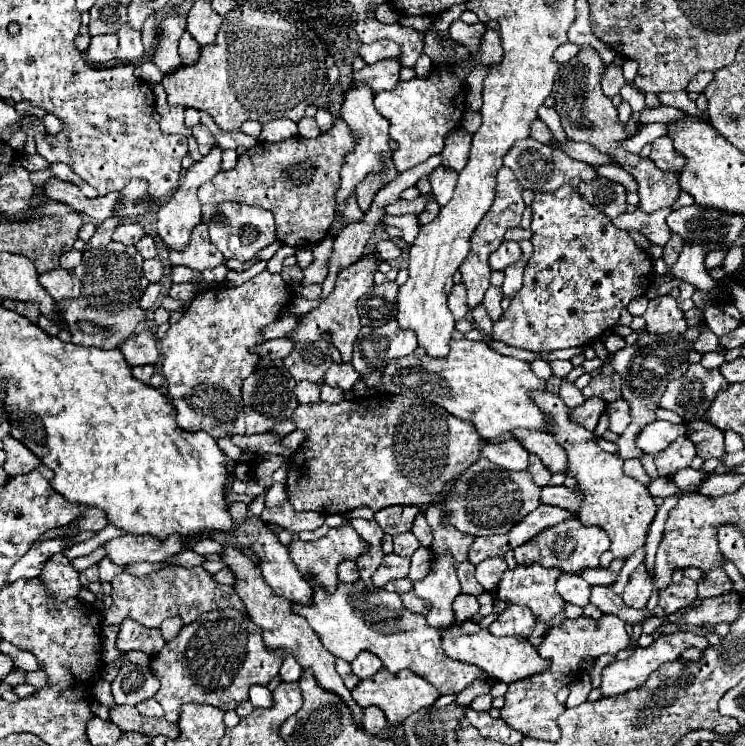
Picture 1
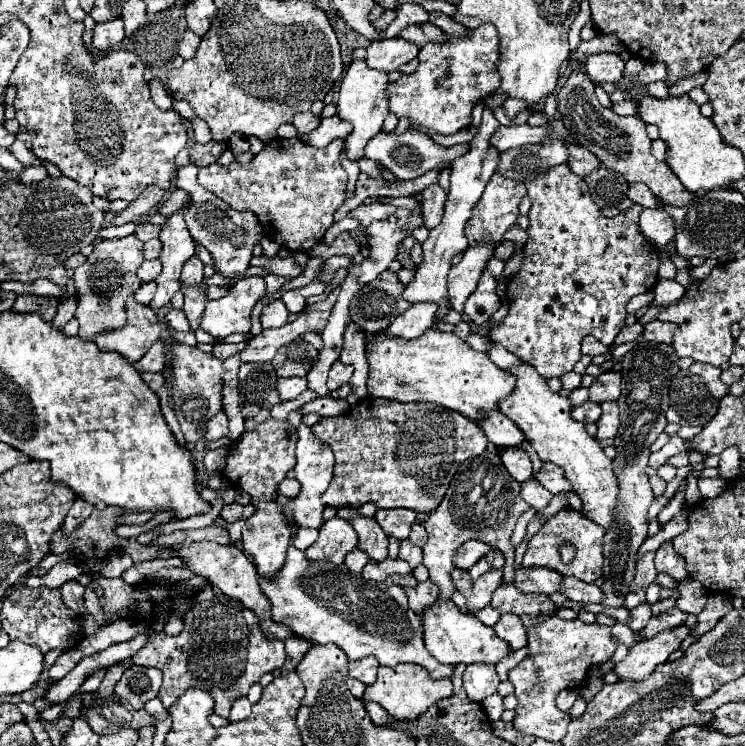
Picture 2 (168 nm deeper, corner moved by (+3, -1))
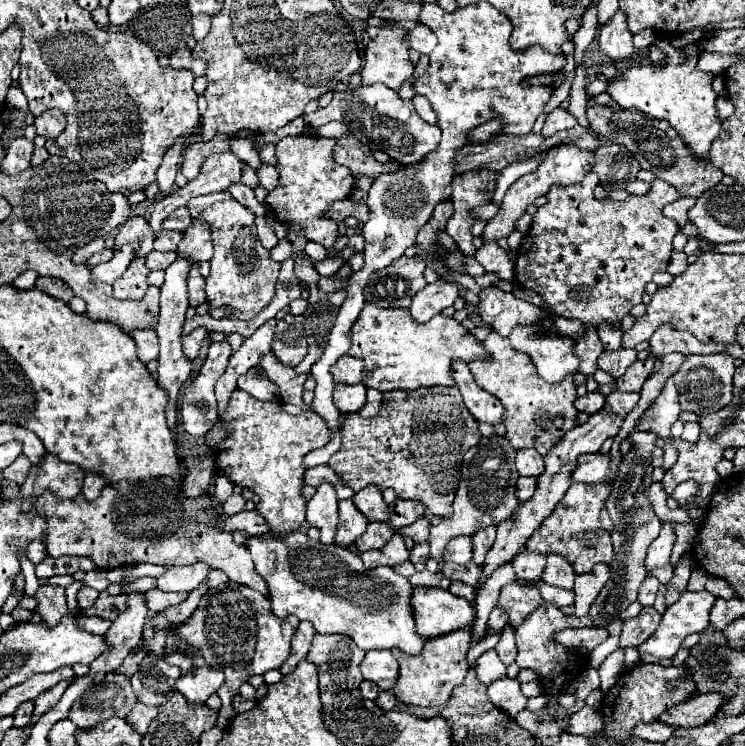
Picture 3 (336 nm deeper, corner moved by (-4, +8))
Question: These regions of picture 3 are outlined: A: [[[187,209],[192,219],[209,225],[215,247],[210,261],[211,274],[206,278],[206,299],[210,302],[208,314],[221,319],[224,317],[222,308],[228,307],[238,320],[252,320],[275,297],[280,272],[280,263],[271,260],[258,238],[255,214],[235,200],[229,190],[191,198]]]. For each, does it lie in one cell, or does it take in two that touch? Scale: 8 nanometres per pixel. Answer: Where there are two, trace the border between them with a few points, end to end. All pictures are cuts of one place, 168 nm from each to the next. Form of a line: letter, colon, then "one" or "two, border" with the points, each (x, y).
A: one

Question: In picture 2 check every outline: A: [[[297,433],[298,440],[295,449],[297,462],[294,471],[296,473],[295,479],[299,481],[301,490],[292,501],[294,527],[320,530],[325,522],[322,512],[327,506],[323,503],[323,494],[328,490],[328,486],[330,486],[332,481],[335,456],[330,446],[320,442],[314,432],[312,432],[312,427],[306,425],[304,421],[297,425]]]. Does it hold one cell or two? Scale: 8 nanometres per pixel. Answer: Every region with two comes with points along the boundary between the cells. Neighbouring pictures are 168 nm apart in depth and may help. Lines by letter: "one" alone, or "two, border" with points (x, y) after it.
A: one

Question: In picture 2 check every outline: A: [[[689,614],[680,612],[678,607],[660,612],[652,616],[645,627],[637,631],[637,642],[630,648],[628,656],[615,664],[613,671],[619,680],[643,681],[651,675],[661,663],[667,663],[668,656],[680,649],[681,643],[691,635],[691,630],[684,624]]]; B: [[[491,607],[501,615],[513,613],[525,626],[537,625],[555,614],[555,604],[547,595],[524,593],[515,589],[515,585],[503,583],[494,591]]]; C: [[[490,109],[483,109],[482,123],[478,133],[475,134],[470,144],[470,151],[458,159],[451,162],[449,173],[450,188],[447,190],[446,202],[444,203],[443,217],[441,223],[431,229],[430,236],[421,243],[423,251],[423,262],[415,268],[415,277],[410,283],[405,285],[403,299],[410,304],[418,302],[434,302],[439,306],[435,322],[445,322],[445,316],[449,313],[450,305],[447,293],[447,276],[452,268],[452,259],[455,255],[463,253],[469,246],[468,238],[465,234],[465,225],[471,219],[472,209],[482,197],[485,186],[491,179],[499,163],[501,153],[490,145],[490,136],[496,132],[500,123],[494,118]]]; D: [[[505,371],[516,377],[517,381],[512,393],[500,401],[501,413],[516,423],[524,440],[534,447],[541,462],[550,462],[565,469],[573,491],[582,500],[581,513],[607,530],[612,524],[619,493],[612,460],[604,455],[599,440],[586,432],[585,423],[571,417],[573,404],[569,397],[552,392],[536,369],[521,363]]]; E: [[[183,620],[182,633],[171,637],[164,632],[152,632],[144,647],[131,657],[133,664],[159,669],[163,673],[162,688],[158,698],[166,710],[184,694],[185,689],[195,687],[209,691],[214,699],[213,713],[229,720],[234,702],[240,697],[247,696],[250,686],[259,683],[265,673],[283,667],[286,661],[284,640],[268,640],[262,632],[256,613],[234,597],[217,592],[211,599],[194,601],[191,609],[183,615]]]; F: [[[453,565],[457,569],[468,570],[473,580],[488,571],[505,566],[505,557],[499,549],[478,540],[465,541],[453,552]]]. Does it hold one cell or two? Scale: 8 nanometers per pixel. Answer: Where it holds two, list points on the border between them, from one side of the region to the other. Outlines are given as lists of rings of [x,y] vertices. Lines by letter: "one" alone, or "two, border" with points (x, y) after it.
A: two, border (683, 624), (661, 630), (646, 640), (637, 642)
B: one
C: one
D: one
E: one
F: two, border (492, 548), (480, 558), (469, 570)

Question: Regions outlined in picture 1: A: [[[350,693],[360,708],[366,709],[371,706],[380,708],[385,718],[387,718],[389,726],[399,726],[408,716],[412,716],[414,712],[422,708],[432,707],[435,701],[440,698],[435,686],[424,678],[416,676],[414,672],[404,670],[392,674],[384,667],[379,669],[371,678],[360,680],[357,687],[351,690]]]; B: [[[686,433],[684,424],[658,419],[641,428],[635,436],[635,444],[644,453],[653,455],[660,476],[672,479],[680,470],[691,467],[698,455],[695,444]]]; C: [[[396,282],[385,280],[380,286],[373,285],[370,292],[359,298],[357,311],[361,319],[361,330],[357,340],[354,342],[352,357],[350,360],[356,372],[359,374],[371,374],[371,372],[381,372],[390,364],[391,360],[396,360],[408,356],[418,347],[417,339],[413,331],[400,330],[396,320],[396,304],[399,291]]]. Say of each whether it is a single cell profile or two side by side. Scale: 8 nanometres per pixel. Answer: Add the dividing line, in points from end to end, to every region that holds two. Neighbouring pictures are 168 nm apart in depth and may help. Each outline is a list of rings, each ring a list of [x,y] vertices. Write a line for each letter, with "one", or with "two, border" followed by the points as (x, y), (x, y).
A: one
B: two, border (685, 435), (676, 437), (653, 455)
C: two, border (395, 319), (389, 319), (379, 326), (362, 327)

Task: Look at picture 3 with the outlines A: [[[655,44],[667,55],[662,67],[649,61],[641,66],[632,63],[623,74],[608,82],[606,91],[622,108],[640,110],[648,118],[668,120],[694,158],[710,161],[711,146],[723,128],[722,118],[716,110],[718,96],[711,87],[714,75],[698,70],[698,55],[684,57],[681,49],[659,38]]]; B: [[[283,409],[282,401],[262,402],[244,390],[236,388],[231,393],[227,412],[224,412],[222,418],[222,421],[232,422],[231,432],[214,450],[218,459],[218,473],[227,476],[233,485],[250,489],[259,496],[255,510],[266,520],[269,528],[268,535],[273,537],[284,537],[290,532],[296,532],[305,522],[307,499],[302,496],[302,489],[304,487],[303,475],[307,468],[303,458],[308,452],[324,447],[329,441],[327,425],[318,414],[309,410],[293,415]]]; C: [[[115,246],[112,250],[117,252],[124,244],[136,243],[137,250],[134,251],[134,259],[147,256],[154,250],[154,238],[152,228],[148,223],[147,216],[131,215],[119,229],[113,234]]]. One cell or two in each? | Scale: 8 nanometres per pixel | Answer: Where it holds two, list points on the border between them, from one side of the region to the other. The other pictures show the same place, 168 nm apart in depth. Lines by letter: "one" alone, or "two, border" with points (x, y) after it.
A: one
B: one
C: one

